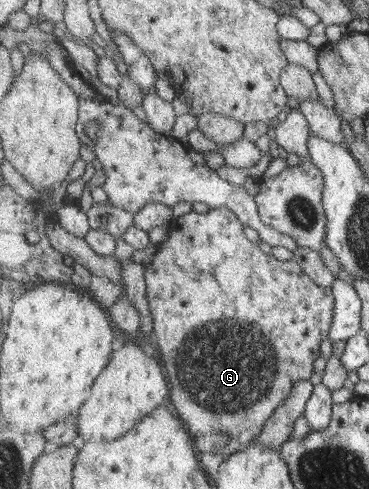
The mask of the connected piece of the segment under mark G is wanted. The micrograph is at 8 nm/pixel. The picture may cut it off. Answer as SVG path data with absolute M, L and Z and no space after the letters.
M220 207L219 209L210 208L207 213L198 214L196 212L191 211L190 213L186 213L180 217L173 217L170 220L169 224L169 237L163 242L159 243L156 246L155 254L153 255L153 259L149 264L145 265L145 281L147 282L147 300L149 304L149 310L151 312L151 318L153 320L153 345L157 349L160 357L164 361L166 380L170 382L171 392L170 397L172 398L172 402L177 409L179 416L186 422L188 422L189 429L193 432L193 437L200 443L200 448L202 451L211 452L214 454L219 454L222 457L227 457L236 451L239 451L244 445L248 444L250 441L253 441L257 438L266 423L270 420L270 417L275 413L275 410L279 408L279 406L288 398L288 395L291 393L293 386L296 384L296 381L304 380L308 378L312 378L314 376L314 362L316 362L316 358L320 355L320 344L329 338L329 334L331 333L332 321L334 321L335 314L335 294L333 290L328 287L321 287L318 283L314 282L310 276L306 275L300 267L295 263L293 259L280 261L276 260L276 258L271 254L266 254L266 252L262 252L259 247L257 247L256 240L253 238L253 234L246 228L245 224L239 219L239 216L228 207Z

